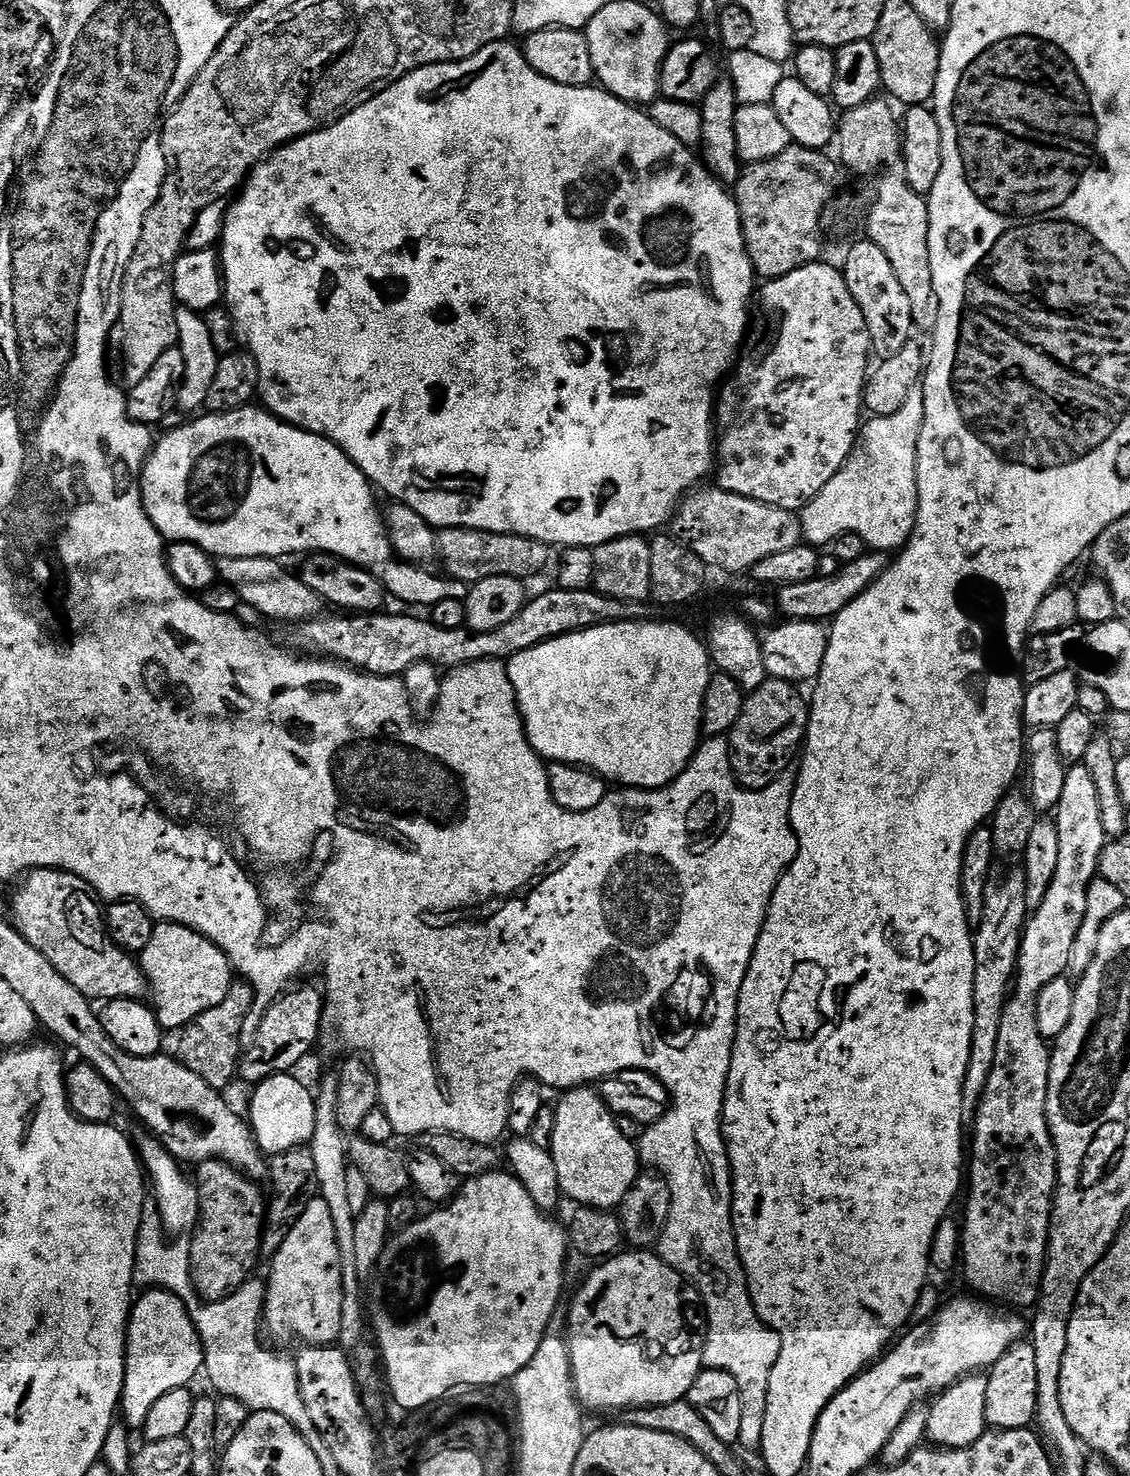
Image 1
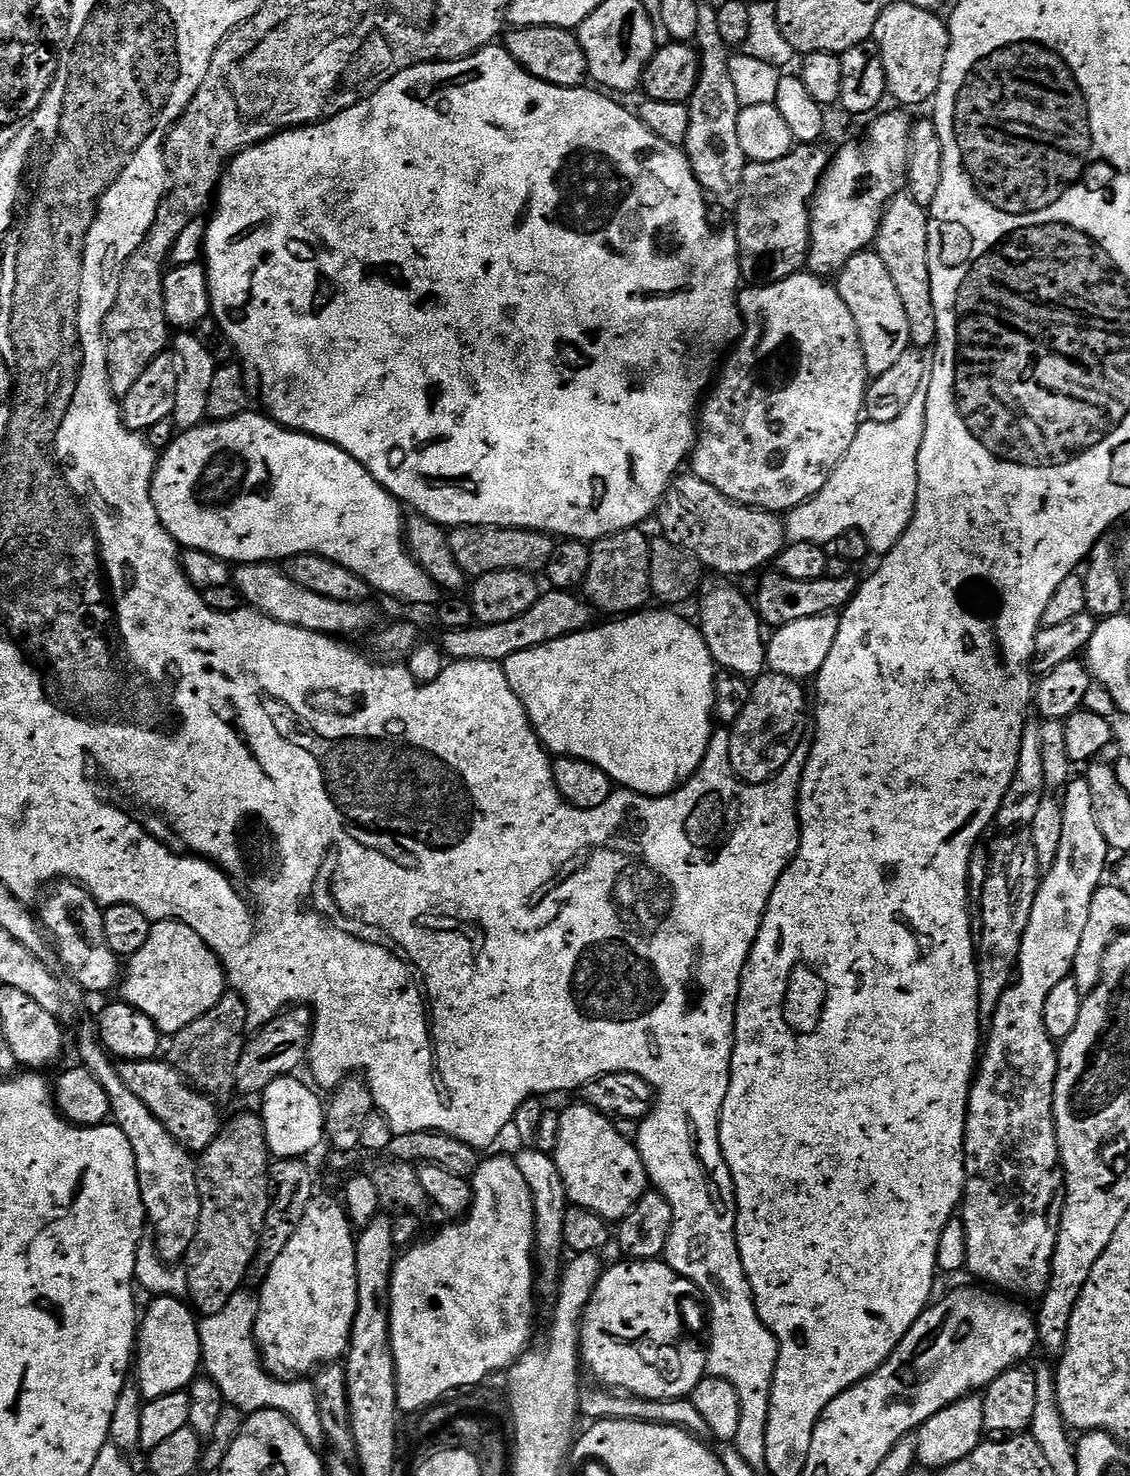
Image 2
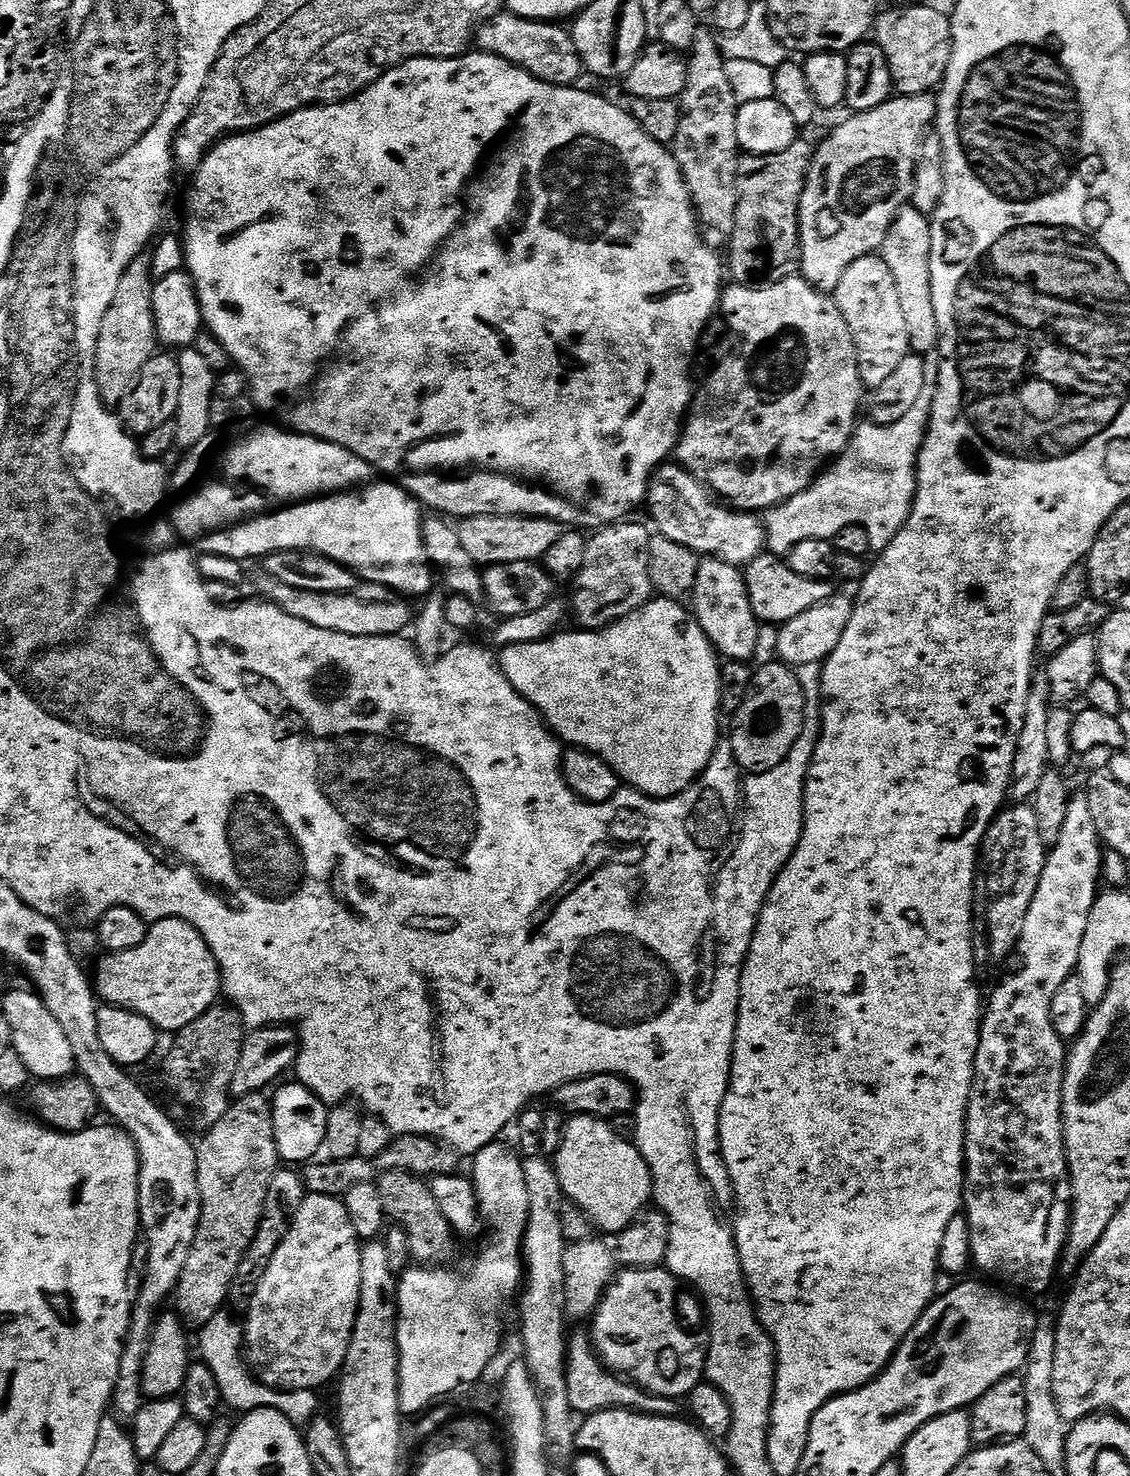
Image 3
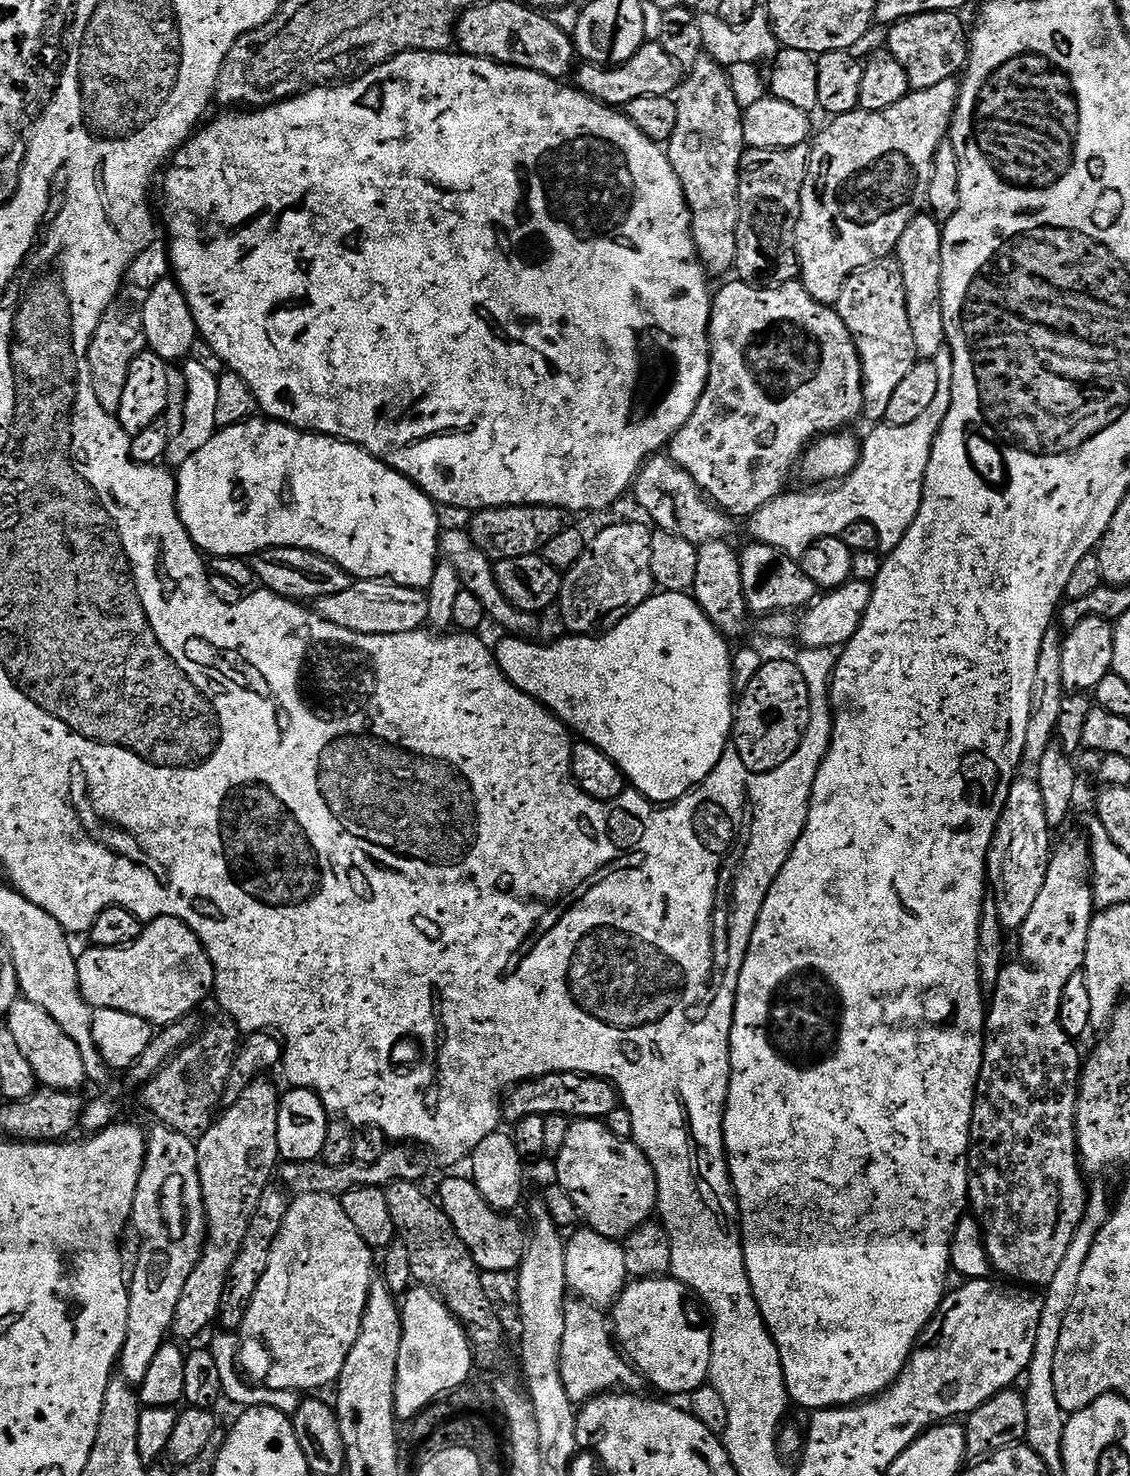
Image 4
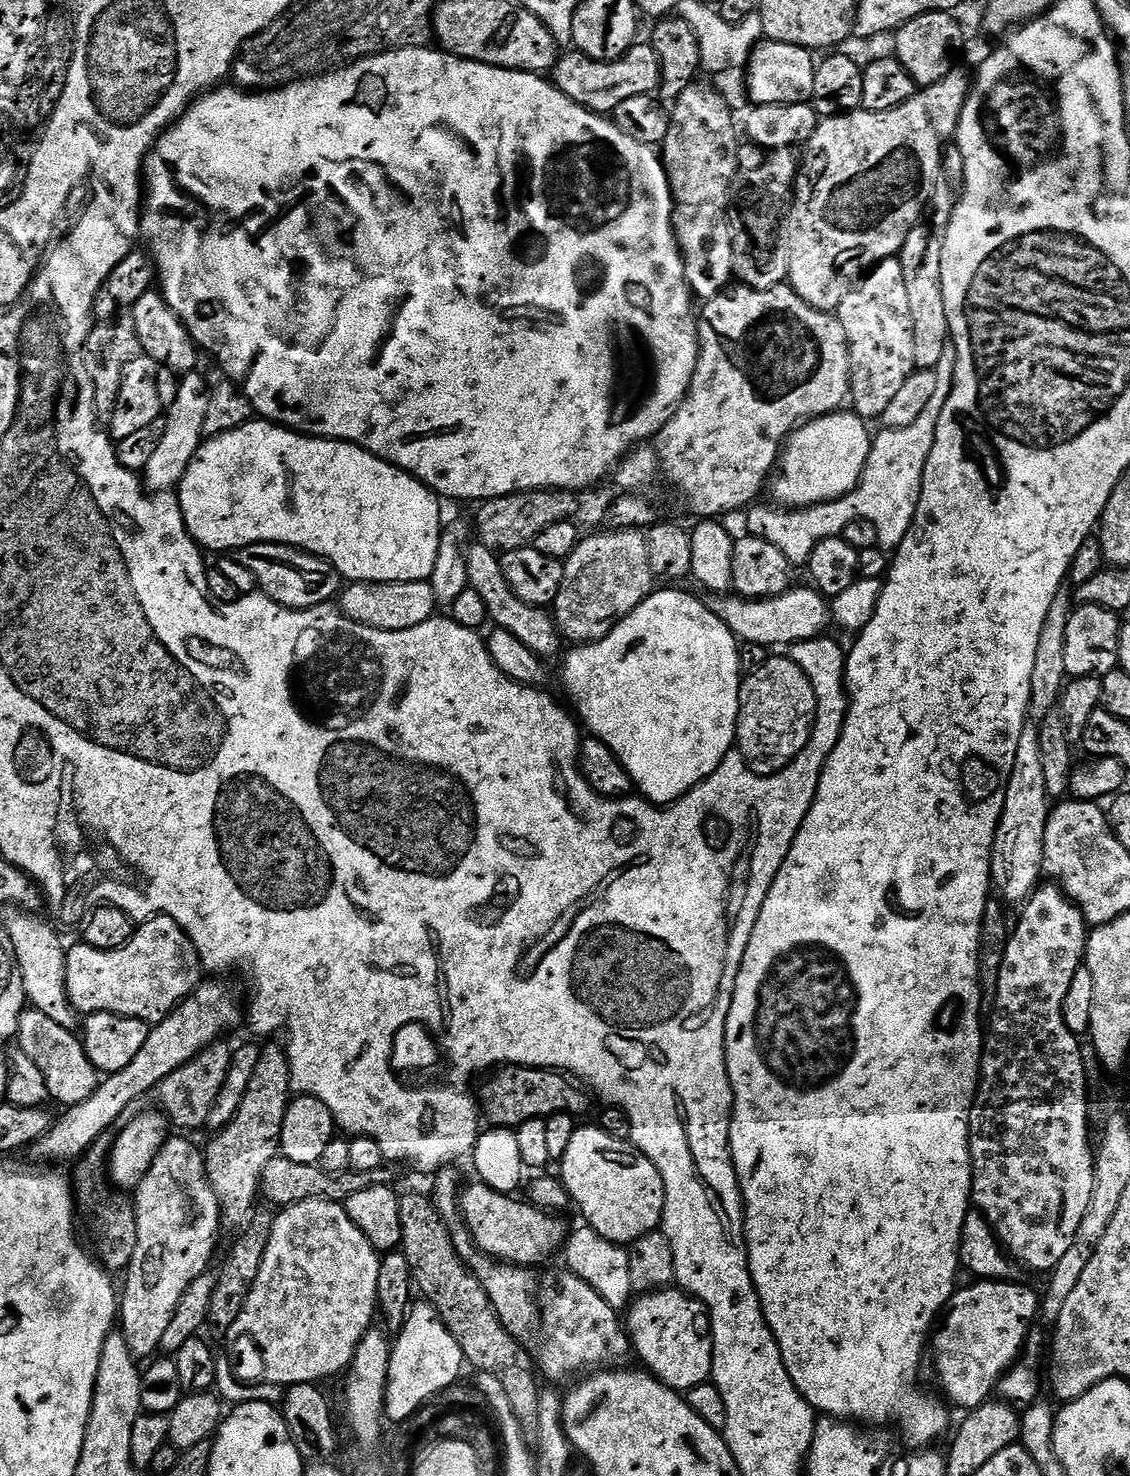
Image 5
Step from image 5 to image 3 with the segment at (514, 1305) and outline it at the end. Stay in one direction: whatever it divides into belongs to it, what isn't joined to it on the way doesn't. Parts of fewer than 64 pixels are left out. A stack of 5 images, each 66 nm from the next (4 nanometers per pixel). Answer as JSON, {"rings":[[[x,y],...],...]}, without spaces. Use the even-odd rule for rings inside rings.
{"rings":[[[587,1335],[569,1339],[566,1375],[570,1406],[577,1414],[604,1412],[607,1408],[628,1408],[631,1412],[646,1412],[653,1416],[676,1418],[681,1415],[682,1404],[679,1399],[670,1396],[654,1396],[651,1392],[645,1392],[639,1384],[633,1384],[623,1375],[609,1370]]]}

